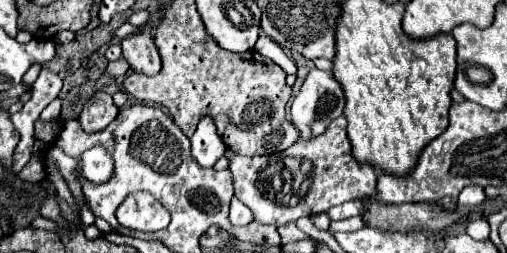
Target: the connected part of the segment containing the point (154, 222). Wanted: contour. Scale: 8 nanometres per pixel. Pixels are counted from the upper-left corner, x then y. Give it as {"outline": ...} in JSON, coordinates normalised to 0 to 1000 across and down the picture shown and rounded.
{"outline":[[[294,763],[254,771],[231,826],[231,866],[239,897],[286,921],[302,921],[333,889],[329,826]]]}

